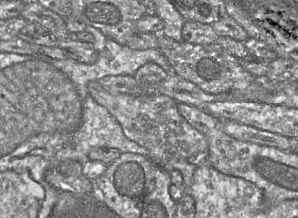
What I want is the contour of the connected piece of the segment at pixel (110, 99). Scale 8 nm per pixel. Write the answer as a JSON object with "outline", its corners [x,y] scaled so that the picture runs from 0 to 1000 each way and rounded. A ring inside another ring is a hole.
{"outline":[[[329,372],[292,390],[299,431],[326,472],[349,486],[403,564],[419,624],[490,679],[503,729],[534,761],[564,775],[567,743],[631,729],[671,697],[698,697],[698,647],[651,592],[601,518],[594,468],[540,431],[470,431],[440,440],[413,427],[372,427]]]}

